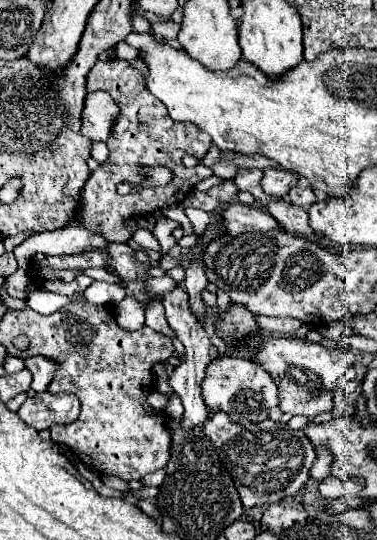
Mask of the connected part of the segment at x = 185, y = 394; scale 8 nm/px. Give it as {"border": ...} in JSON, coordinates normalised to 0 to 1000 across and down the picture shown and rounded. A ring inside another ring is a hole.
{"border":[[[469,528],[464,535],[454,535],[454,539],[443,539],[443,543],[427,546],[427,561],[438,569],[443,598],[464,613],[469,628],[485,635],[491,654],[496,654],[496,665],[480,676],[469,676],[464,687],[459,687],[459,694],[448,698],[448,713],[459,717],[459,724],[469,728],[469,735],[480,739],[480,746],[491,754],[485,791],[491,794],[507,794],[512,787],[538,783],[554,772],[554,761],[549,761],[549,754],[538,746],[538,735],[533,735],[533,706],[538,706],[538,687],[544,687],[549,672],[576,661],[576,646],[560,639],[554,620],[544,617],[544,609],[528,598],[517,598],[517,587],[507,583],[496,557],[501,557],[496,554],[496,543],[491,543],[491,535],[480,528]]]}

